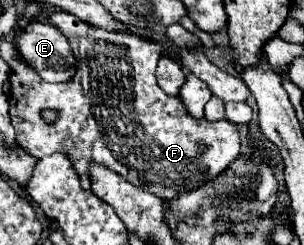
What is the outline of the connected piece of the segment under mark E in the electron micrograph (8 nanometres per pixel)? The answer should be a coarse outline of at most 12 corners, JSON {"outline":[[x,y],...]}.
{"outline":[[53,25],[17,39],[23,61],[47,83],[75,75],[75,55]]}

